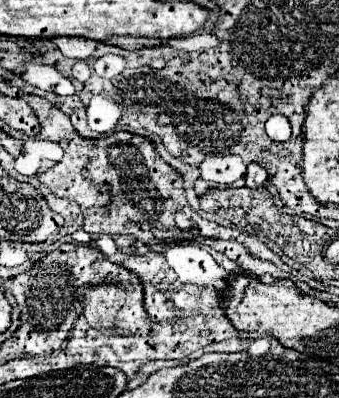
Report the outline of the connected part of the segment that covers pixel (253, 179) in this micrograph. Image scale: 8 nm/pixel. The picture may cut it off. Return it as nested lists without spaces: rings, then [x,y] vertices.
[[[251,162],[249,166],[247,166],[247,176],[245,176],[245,186],[247,188],[261,188],[265,182],[267,182],[267,170],[265,168],[261,168],[259,164],[255,164],[255,162]]]

